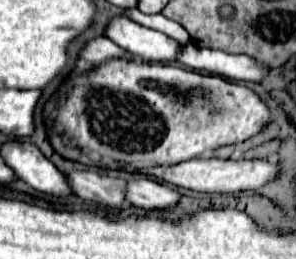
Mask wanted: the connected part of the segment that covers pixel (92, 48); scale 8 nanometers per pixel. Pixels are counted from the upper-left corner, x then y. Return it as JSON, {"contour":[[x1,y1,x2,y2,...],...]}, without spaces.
{"contour":[[97,38,93,42,89,42,85,46,85,50,81,52,81,58,79,58,79,70,85,72,85,70,93,70,95,66,99,64,105,64,109,60,115,60,115,58,131,58,129,52,125,52,123,48,119,48,115,42,111,42,109,38]]}

